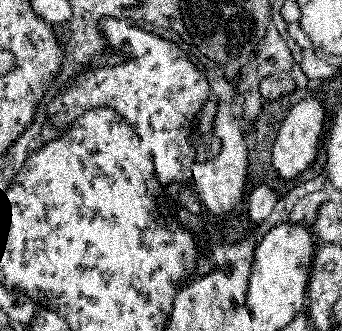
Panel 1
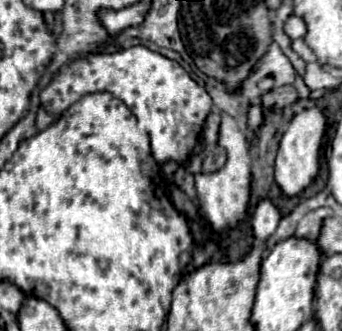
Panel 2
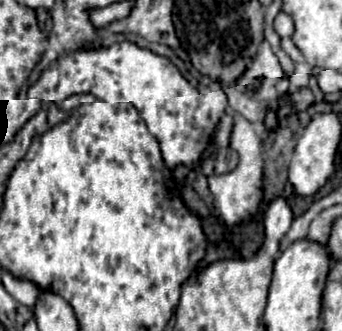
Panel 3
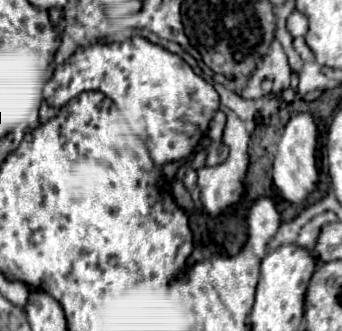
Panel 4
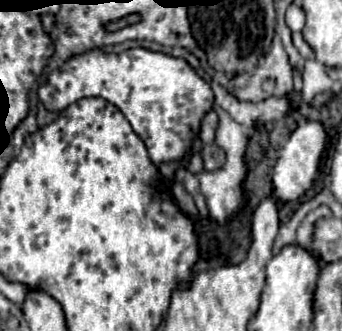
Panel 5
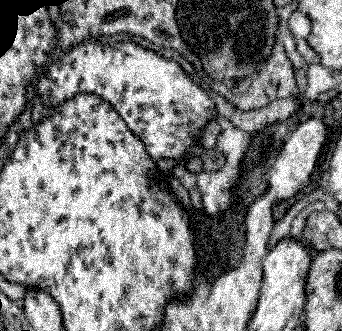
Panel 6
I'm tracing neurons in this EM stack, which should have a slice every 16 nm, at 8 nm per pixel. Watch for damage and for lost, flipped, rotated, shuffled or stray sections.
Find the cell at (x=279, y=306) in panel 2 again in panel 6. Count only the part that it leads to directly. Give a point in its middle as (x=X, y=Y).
(x=275, y=318)

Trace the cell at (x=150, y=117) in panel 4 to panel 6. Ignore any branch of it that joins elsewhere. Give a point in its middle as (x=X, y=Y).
(x=162, y=106)

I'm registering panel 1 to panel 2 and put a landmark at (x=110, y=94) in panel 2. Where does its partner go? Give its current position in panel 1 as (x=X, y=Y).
(x=113, y=110)

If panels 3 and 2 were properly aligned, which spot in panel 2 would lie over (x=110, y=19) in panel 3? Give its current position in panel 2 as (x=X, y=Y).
(x=124, y=23)

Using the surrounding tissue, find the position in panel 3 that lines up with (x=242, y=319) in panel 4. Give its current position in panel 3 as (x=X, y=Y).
(x=254, y=320)

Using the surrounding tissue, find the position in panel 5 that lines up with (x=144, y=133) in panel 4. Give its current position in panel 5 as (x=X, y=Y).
(x=145, y=133)

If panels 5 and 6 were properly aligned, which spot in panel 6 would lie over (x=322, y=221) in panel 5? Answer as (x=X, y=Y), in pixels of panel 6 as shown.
(x=316, y=215)

